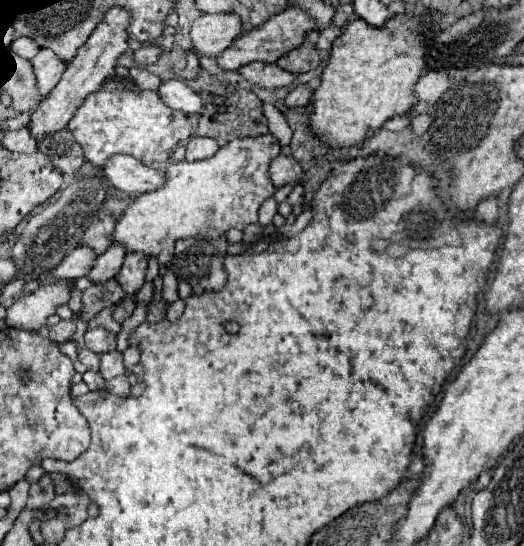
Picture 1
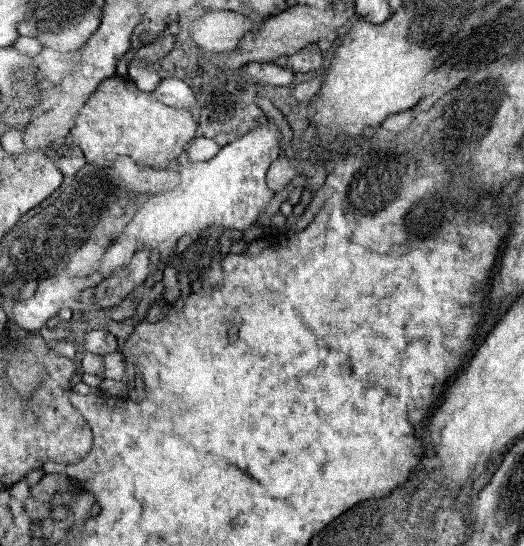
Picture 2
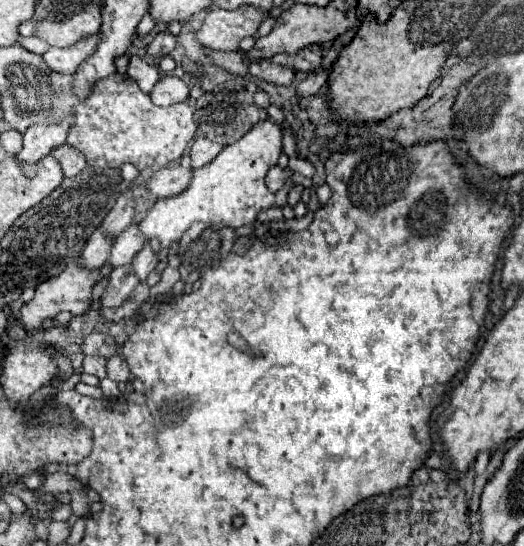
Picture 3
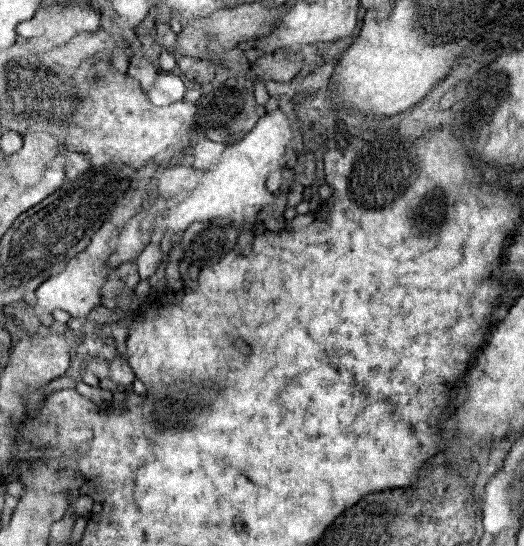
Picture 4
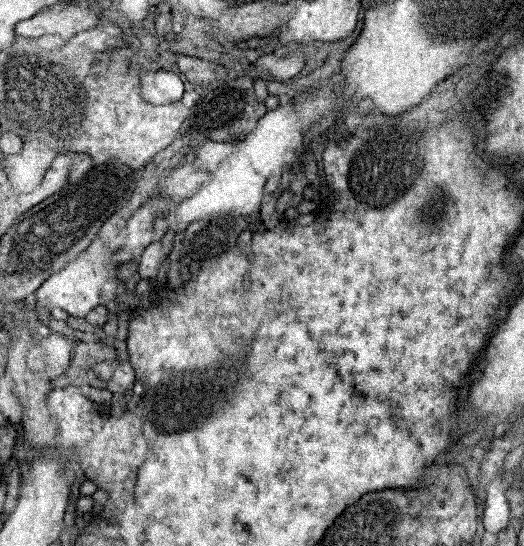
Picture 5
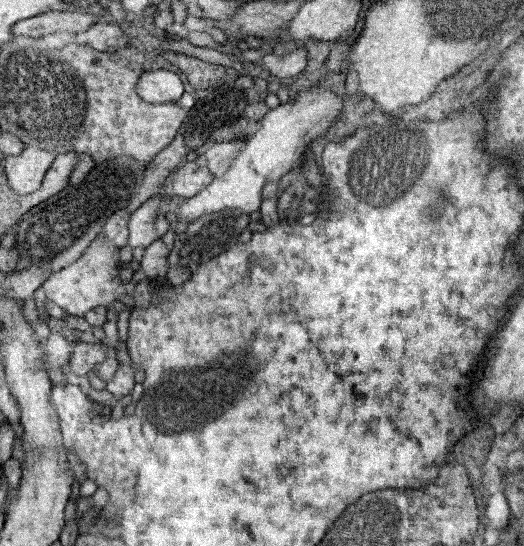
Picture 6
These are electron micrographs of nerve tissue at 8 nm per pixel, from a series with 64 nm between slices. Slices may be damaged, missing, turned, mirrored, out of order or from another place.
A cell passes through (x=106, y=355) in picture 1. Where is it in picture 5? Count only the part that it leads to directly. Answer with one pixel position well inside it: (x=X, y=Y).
(x=124, y=377)

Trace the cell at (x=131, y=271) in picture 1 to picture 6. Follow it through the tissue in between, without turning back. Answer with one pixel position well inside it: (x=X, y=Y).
(x=155, y=265)

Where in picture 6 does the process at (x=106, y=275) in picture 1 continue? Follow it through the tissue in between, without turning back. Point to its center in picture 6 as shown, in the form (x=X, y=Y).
(x=143, y=226)

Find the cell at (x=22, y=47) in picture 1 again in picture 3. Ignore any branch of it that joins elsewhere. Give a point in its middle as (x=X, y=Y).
(x=37, y=46)

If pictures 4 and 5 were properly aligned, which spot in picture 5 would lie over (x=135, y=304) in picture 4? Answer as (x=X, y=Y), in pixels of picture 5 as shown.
(x=135, y=304)

